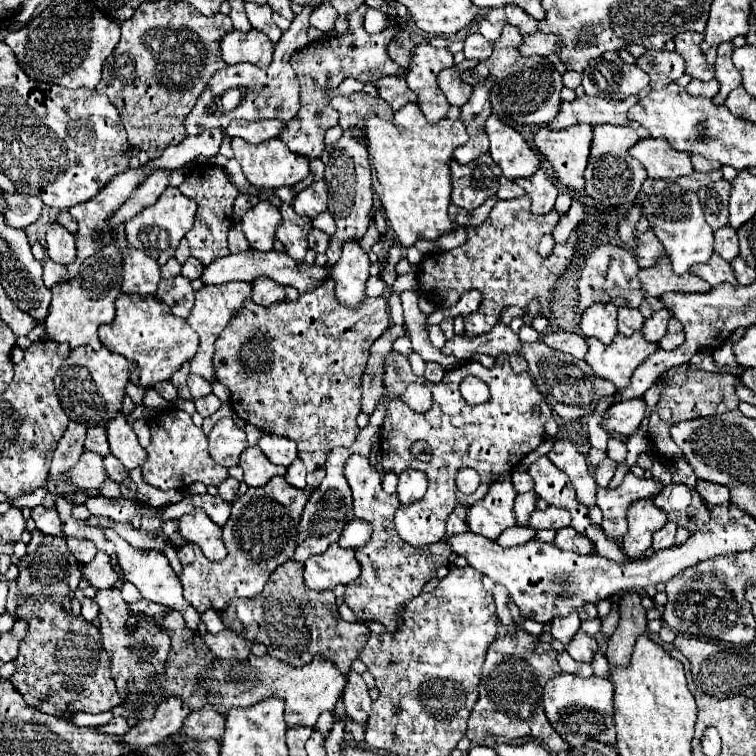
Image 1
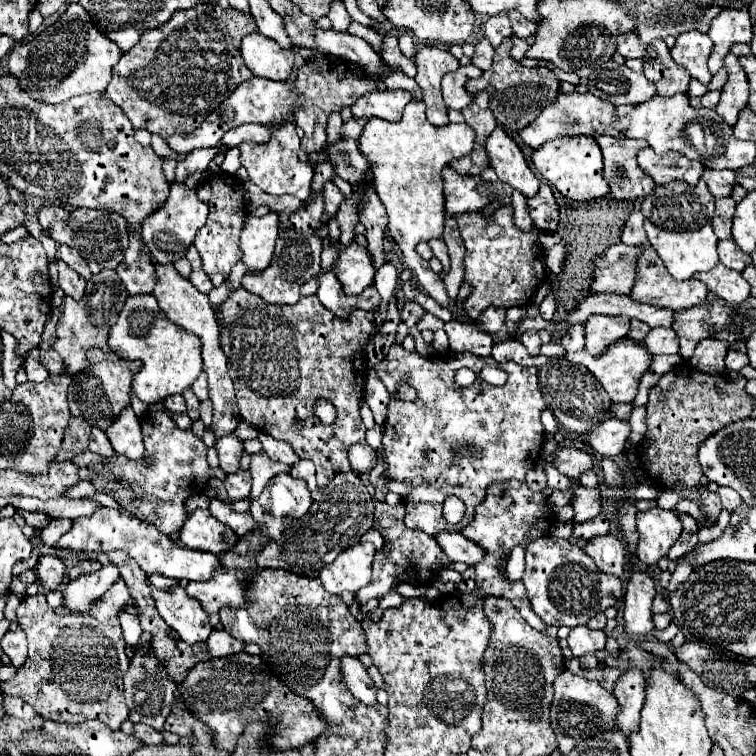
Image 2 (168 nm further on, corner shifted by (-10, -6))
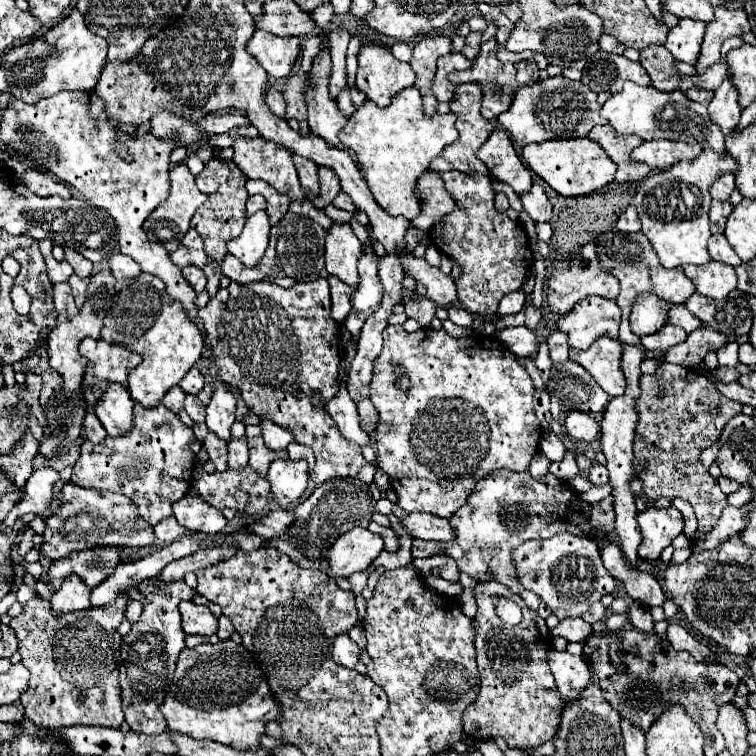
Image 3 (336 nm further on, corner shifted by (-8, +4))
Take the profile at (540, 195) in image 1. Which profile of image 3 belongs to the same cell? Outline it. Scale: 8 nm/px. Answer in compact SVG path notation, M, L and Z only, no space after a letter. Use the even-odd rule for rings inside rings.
M534 184L528 192L520 194L520 200L524 204L526 214L534 220L534 222L548 222L550 214L552 214L552 204L548 200L548 196L544 194L540 184Z

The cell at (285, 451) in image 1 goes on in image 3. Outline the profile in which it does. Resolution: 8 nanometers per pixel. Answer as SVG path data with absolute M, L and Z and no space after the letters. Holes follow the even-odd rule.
M262 420L260 428L262 428L262 438L264 438L266 446L272 450L286 450L286 446L294 440L290 430L274 424L272 420Z

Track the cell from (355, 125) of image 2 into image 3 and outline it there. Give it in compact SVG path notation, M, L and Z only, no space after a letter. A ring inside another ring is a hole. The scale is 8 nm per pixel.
M346 84L346 88L340 92L338 96L338 108L348 116L352 114L352 110L356 110L356 106L360 106L360 100L364 100L364 92L360 92L356 86Z

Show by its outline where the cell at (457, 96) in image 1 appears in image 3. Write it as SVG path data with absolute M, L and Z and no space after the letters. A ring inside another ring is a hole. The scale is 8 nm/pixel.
M438 70L432 82L432 92L438 98L438 102L450 102L454 96L454 84L448 82L448 72Z

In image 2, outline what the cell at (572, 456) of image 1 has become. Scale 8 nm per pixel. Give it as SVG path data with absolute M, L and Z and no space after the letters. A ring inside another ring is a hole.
M570 446L556 452L554 466L560 468L560 472L570 478L580 478L586 470L592 468L592 456L576 446Z

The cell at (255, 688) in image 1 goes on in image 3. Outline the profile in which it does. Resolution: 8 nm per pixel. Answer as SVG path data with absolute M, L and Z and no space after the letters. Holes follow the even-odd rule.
M222 640L216 644L198 644L194 648L184 648L180 652L174 678L168 686L160 712L166 718L168 732L180 732L192 738L208 738L234 750L258 750L264 726L266 722L276 718L276 714L280 714L280 706L276 706L276 700L272 698L272 692L264 682L264 674L254 664L252 654L242 644Z

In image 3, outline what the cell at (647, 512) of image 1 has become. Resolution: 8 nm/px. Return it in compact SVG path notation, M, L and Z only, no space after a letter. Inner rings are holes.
M646 508L638 514L638 526L642 534L638 556L642 560L658 560L662 550L682 534L684 520L674 508Z

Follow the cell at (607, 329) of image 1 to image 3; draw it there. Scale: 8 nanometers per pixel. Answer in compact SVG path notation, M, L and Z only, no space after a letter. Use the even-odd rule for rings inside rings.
M588 296L576 302L576 306L564 314L554 330L568 336L568 346L584 350L600 336L618 338L620 326L620 308L614 300L600 296Z

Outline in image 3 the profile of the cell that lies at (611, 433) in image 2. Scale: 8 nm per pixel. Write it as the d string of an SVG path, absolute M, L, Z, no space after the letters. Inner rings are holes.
M580 410L566 412L564 430L576 442L592 442L592 440L598 440L598 436L600 436L600 424L592 416L588 416Z

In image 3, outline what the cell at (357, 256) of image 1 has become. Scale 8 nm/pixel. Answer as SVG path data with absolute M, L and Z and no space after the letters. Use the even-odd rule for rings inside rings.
M332 222L326 230L324 261L328 274L340 278L346 284L356 286L358 270L356 262L362 254L362 244L352 232L350 224Z

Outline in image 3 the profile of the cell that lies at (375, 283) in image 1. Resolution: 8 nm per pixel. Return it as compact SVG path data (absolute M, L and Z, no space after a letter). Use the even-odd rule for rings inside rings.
M330 276L328 284L330 284L330 294L332 294L332 312L330 314L338 324L342 324L350 312L350 298L356 288L344 284L336 276Z

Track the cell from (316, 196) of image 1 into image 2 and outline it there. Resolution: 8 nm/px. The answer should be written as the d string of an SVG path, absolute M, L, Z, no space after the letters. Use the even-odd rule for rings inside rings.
M326 182L326 184L324 184L324 190L322 190L322 196L324 196L324 214L322 214L322 222L326 224L328 220L334 218L334 212L338 210L338 204L342 202L342 192L336 188L336 184Z

